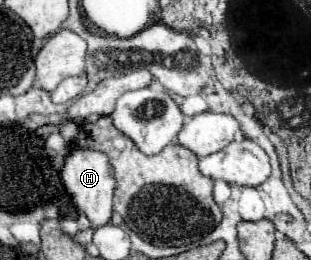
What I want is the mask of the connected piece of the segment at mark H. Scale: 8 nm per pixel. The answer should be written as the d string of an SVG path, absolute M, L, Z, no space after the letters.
M77 144L71 146L69 154L65 156L65 164L61 168L61 180L71 194L79 212L87 214L93 228L105 226L111 220L111 198L115 190L115 176L109 164L107 154L93 148L81 148Z

